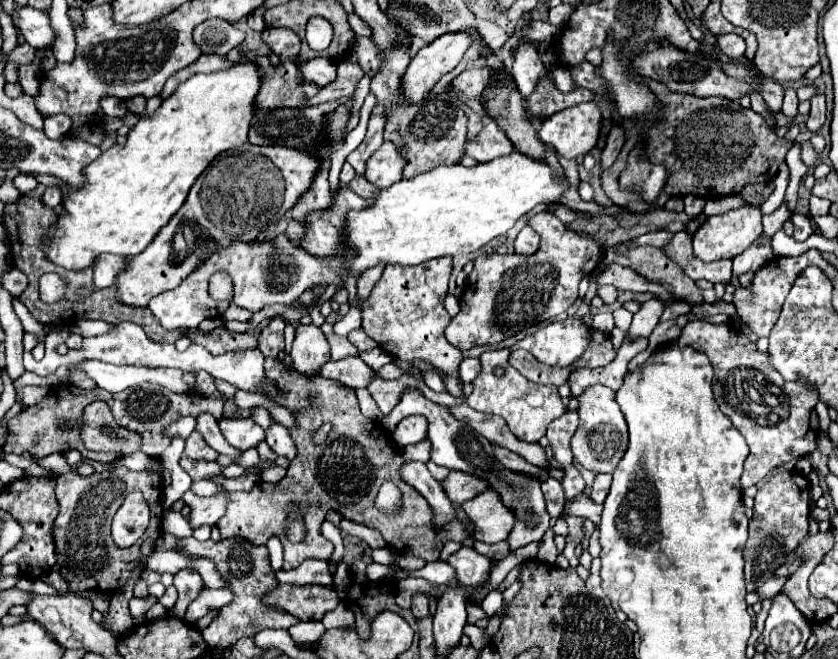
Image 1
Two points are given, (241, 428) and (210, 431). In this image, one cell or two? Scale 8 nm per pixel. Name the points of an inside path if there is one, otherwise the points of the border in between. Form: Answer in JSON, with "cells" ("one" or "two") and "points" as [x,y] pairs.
{"cells":"two","points":[[219,420],[219,426],[221,432],[224,434],[225,440],[230,445],[233,445],[234,449],[239,450],[241,454]]}

